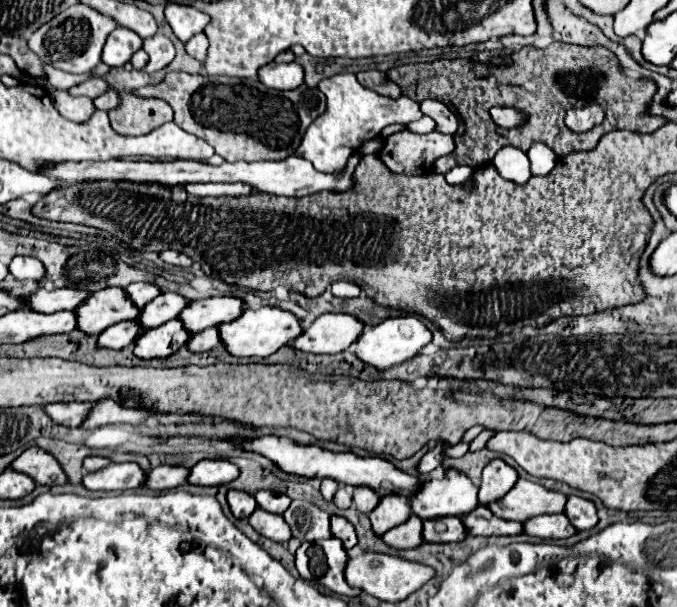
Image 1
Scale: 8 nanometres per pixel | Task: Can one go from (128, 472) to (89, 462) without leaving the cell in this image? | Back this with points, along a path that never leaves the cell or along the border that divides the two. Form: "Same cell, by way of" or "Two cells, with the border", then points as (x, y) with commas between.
Two cells, with the border (86, 473), (95, 473), (96, 471), (101, 471), (102, 469), (105, 469), (108, 465), (111, 465), (113, 463)

